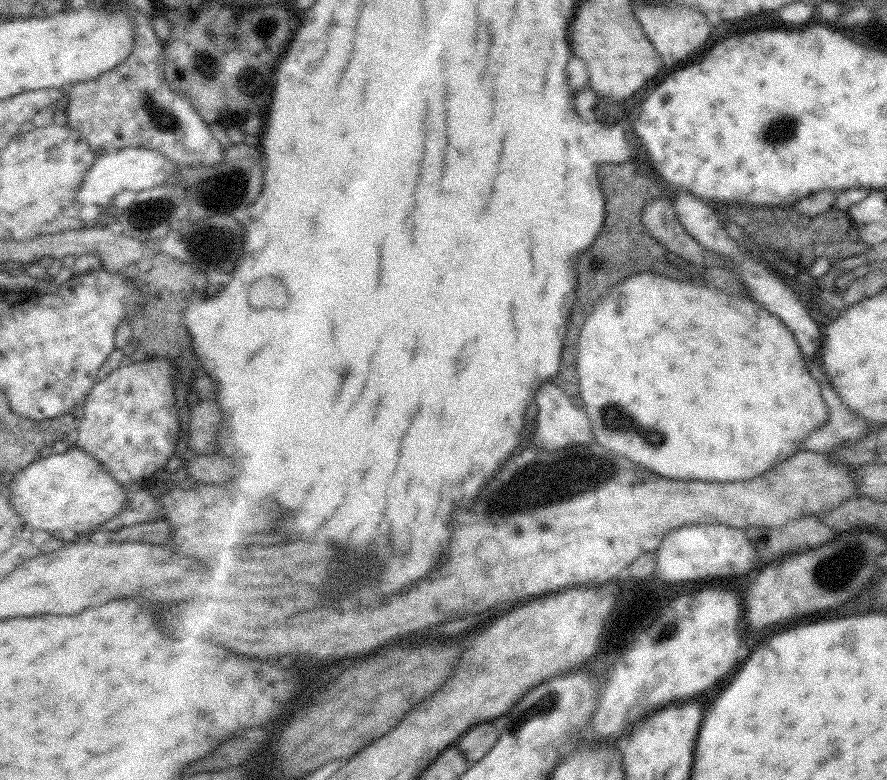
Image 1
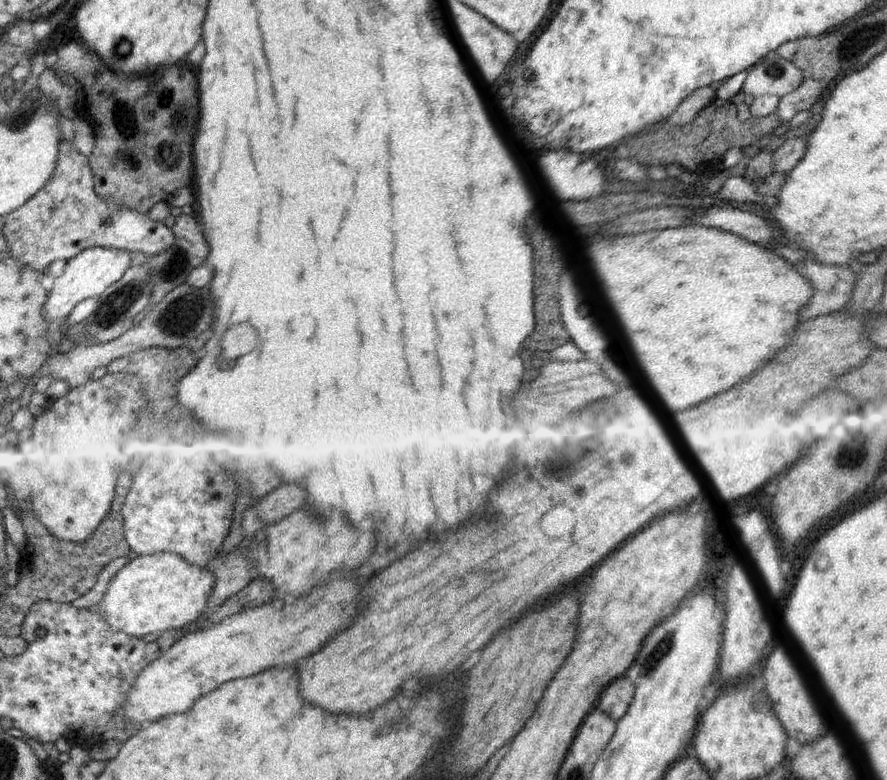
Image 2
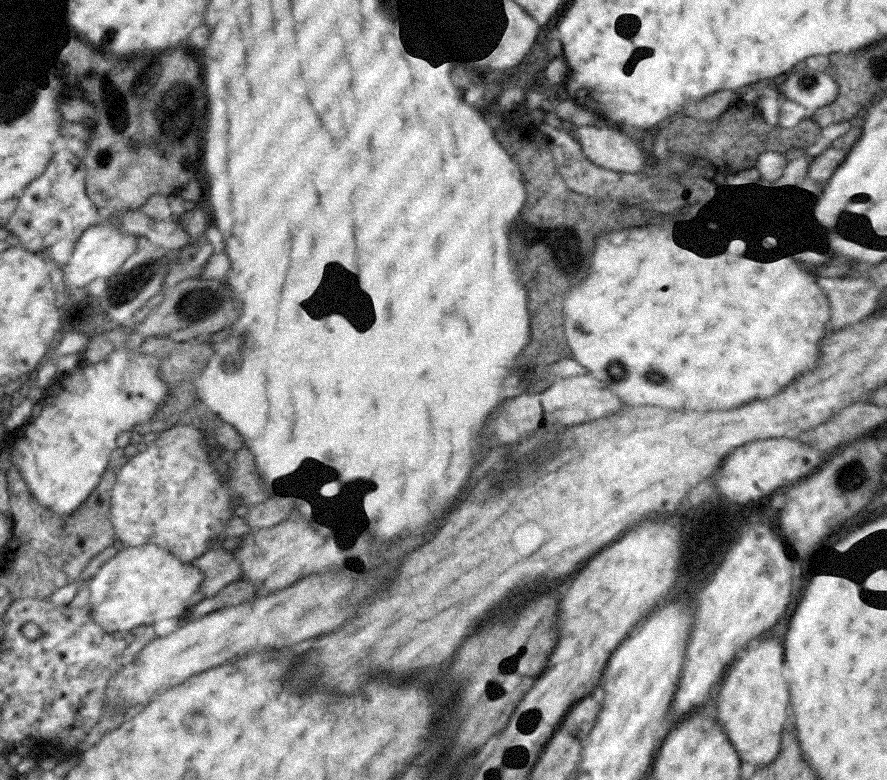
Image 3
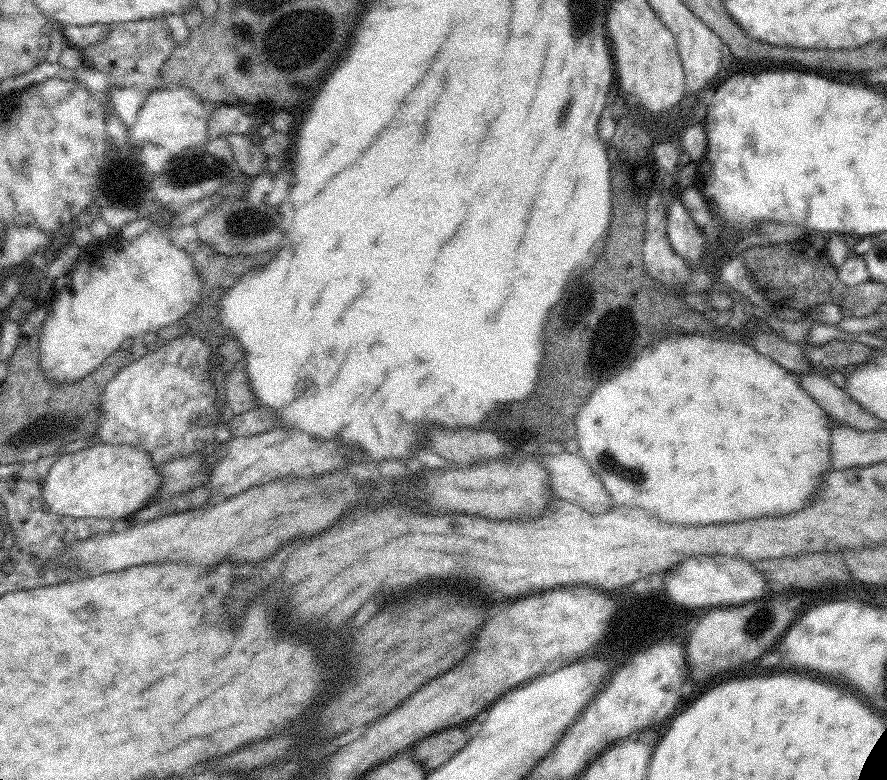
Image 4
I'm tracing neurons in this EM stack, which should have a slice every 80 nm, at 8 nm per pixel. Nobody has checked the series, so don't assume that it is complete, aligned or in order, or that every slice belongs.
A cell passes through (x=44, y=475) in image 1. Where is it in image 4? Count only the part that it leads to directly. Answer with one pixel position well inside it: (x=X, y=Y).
(x=99, y=482)

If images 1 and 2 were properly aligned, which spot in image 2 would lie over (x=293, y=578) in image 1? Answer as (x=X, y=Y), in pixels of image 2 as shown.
(x=387, y=617)

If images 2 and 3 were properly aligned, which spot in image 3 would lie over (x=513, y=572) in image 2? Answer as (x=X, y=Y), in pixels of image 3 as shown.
(x=484, y=592)

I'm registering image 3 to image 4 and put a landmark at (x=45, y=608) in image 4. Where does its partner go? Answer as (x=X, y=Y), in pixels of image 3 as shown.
(x=153, y=732)

